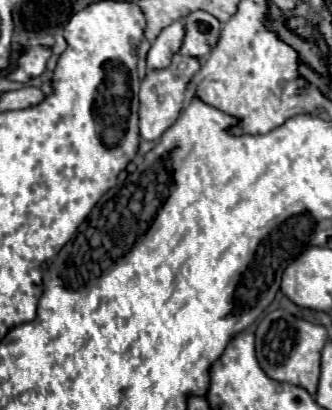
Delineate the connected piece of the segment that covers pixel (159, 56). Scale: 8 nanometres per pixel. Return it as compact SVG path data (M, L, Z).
M173 21L151 43L151 49L147 53L147 67L149 69L167 67L171 63L171 57L181 49L183 39L185 39L185 23L183 21Z

